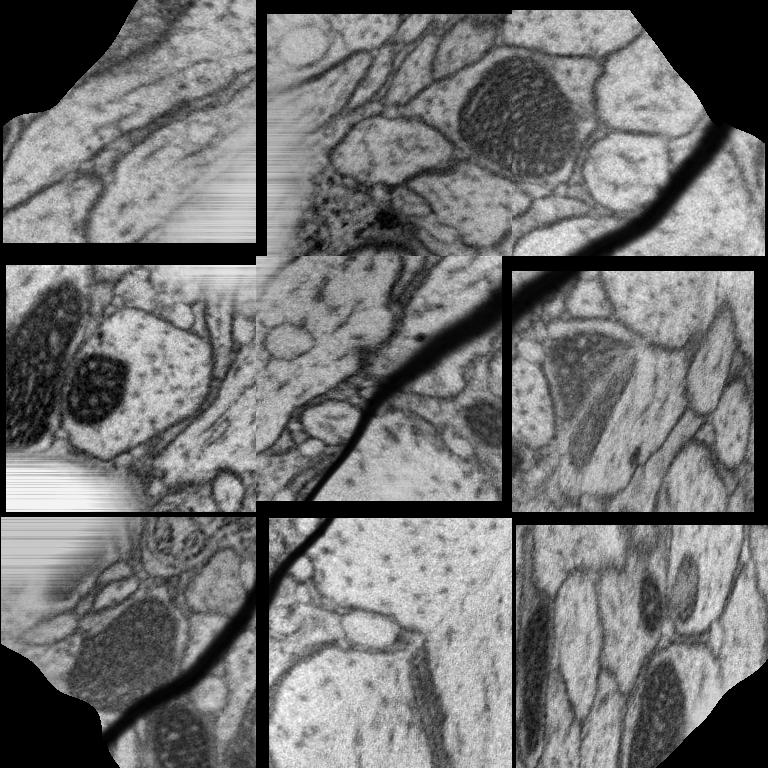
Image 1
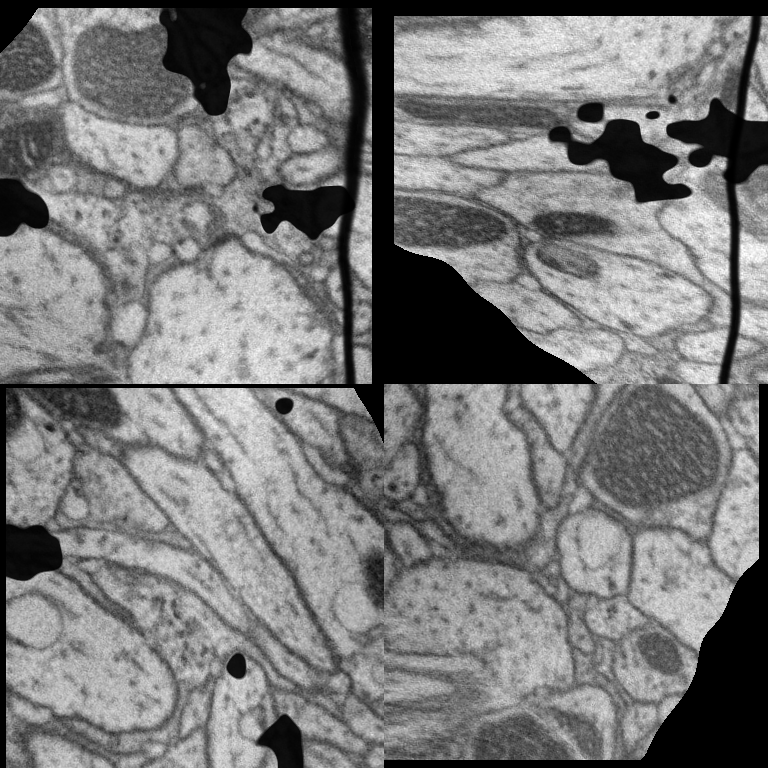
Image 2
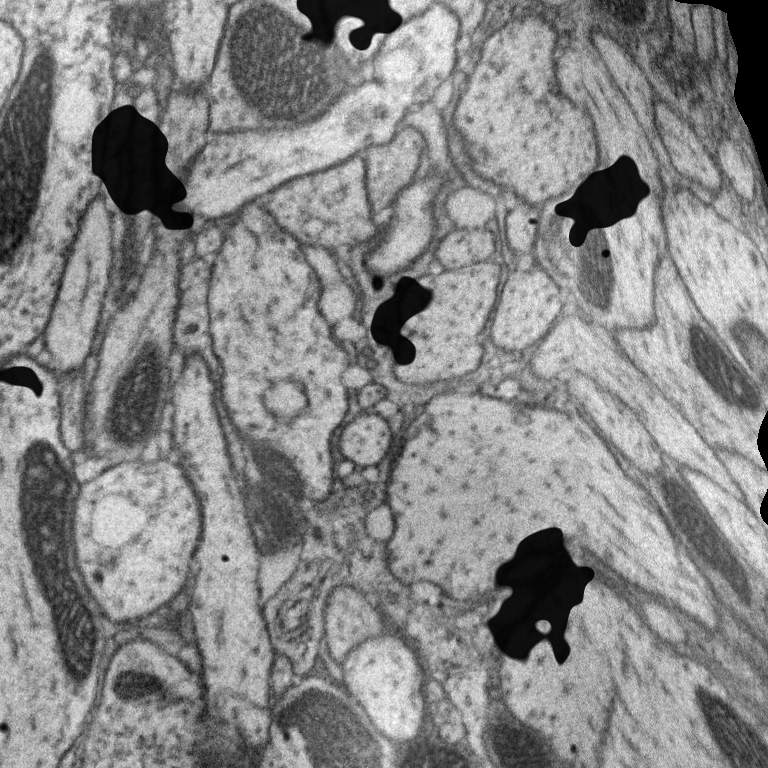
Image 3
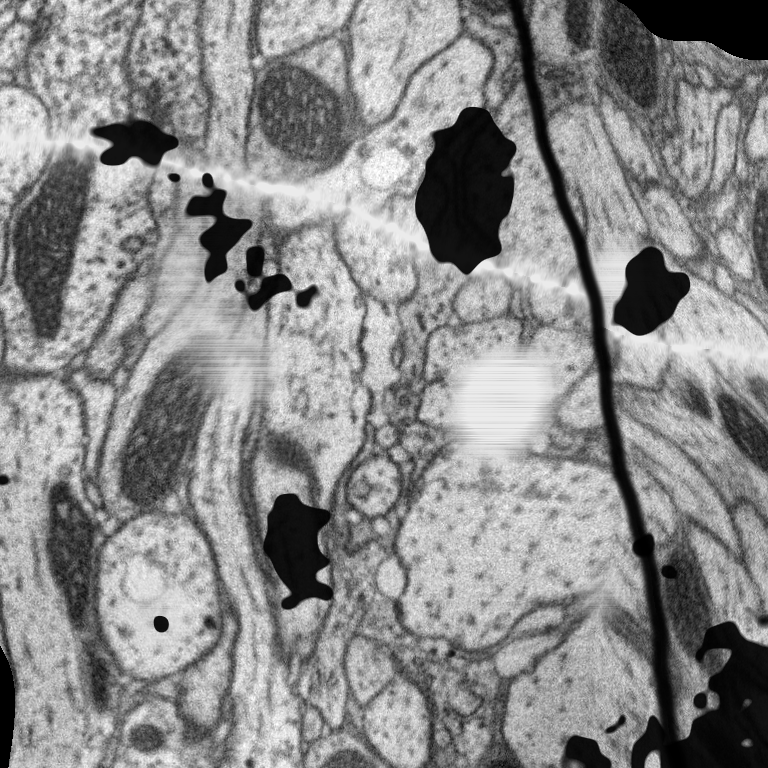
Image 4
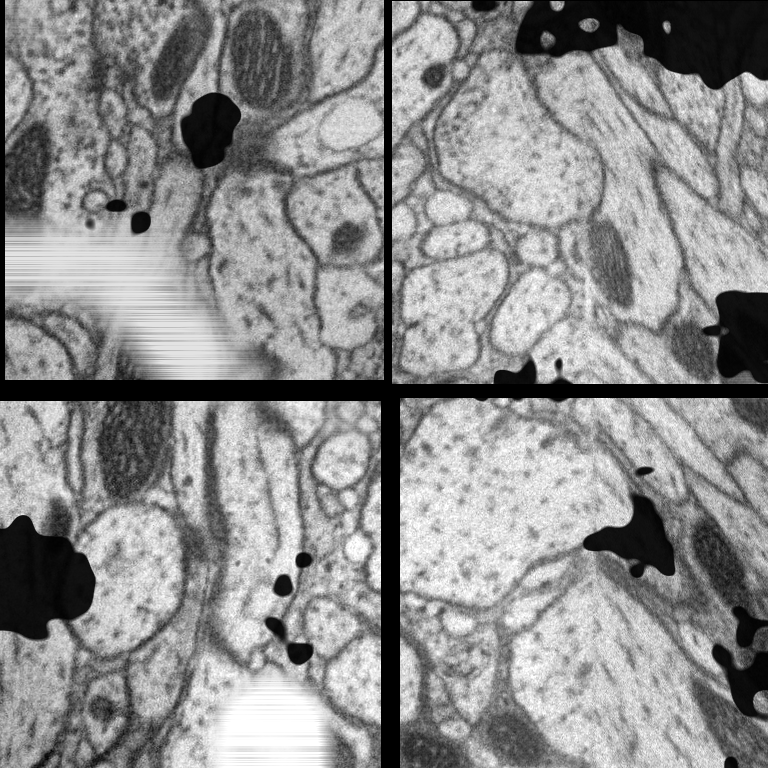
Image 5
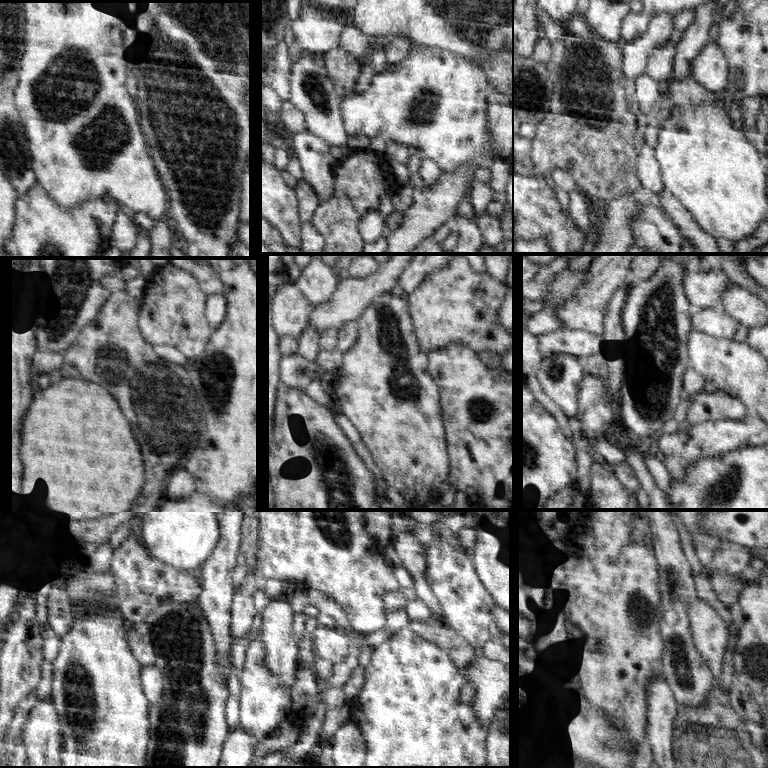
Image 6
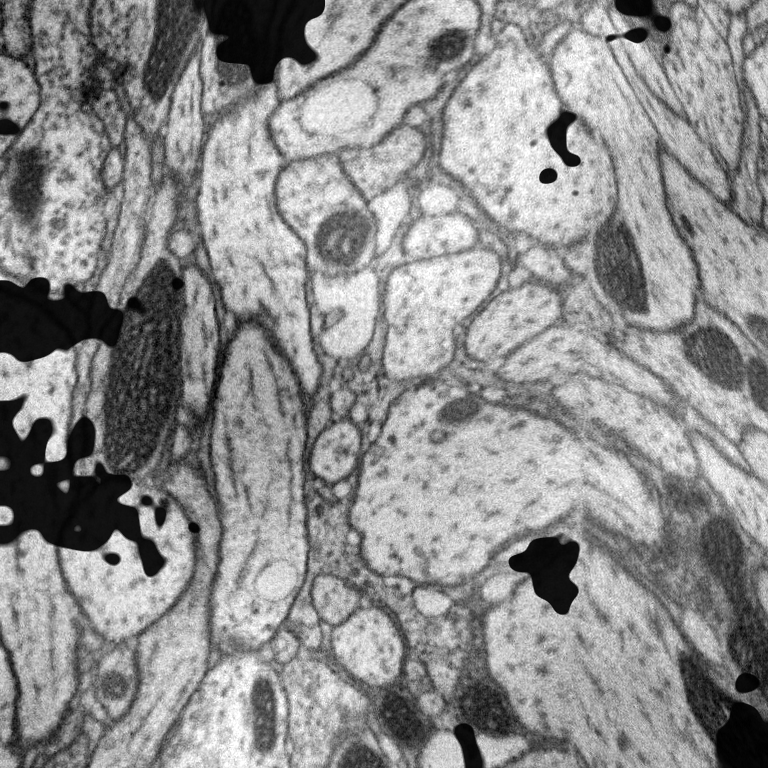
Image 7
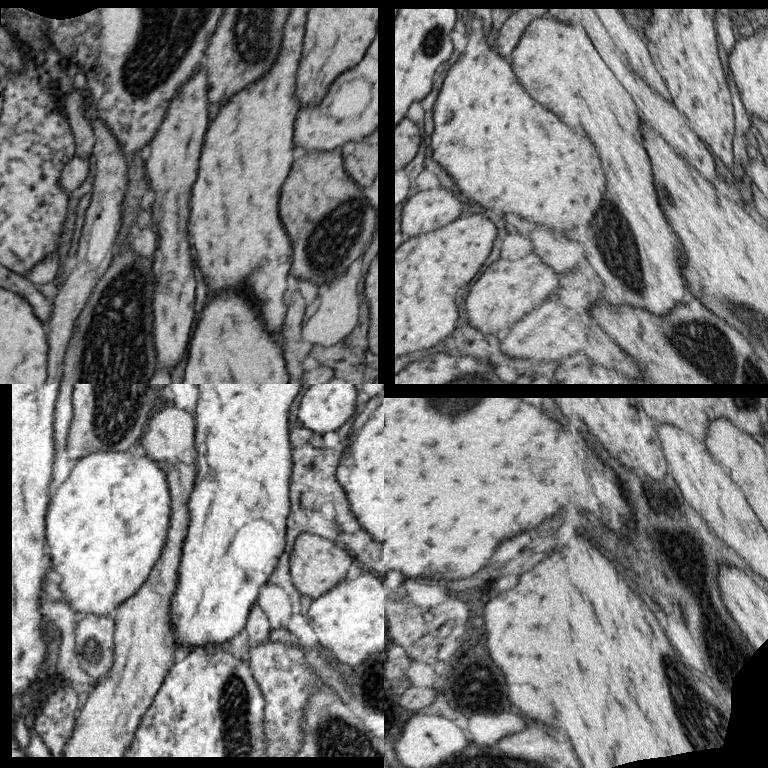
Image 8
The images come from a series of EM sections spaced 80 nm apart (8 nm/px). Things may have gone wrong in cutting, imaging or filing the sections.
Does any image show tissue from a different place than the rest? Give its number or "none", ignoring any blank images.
6

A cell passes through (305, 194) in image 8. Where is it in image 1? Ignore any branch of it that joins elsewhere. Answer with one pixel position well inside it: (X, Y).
(482, 206)

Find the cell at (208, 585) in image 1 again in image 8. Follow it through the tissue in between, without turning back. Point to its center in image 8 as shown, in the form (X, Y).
(316, 565)

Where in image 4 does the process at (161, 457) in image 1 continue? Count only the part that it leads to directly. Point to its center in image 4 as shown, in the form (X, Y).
(318, 312)

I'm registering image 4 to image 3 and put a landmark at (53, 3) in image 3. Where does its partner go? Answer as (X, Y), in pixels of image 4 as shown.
(84, 69)

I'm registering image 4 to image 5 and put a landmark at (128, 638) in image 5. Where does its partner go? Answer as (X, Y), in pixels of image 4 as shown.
(162, 667)

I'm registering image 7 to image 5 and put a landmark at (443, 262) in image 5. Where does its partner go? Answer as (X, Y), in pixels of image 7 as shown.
(430, 262)

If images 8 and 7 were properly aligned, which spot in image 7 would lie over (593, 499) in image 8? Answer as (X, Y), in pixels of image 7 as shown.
(609, 504)

